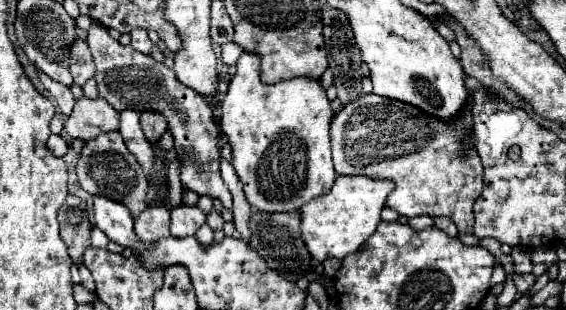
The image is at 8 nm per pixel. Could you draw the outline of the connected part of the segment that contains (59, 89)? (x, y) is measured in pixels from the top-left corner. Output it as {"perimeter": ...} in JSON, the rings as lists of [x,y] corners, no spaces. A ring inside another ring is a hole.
{"perimeter":[[[40,72],[40,80],[42,80],[42,84],[46,84],[46,88],[50,90],[50,94],[52,94],[52,98],[56,100],[56,104],[58,104],[58,108],[68,116],[70,112],[72,112],[72,108],[74,108],[74,96],[72,96],[72,92],[70,92],[70,88],[68,86],[64,86],[64,84],[60,84],[60,82],[54,82],[52,78],[48,78],[44,72]]]}

